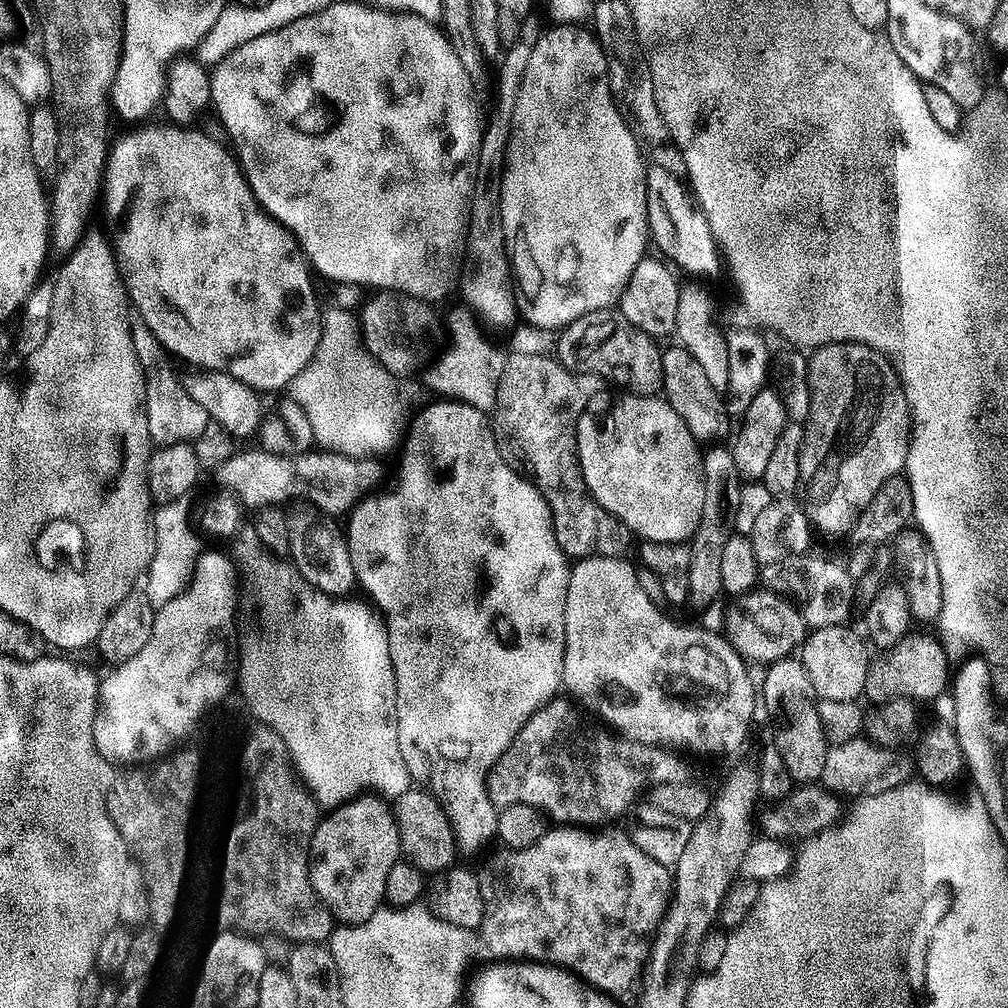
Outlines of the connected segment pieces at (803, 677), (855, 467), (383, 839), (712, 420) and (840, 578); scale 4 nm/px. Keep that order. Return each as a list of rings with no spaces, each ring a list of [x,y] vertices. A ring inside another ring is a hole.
[[[796,658],[775,660],[767,665],[762,684],[762,704],[768,707],[772,715],[772,728],[776,731],[774,746],[790,770],[790,778],[797,785],[816,784],[826,766],[826,754],[829,742],[822,730],[822,718],[818,718],[818,697],[806,674],[803,664]]]
[[[827,344],[821,348],[815,349],[811,353],[808,361],[808,389],[810,390],[810,410],[808,418],[803,425],[804,446],[800,452],[800,484],[802,492],[804,488],[803,507],[808,513],[808,519],[817,533],[825,532],[828,536],[840,536],[851,533],[856,526],[857,518],[870,506],[870,498],[878,494],[882,482],[886,478],[894,478],[905,471],[904,463],[908,458],[908,441],[912,438],[912,415],[908,412],[908,403],[906,394],[900,385],[900,378],[896,371],[892,369],[892,363],[880,352],[875,352],[870,346],[865,344]]]
[[[364,796],[349,803],[343,809],[344,817],[333,826],[324,840],[324,849],[320,852],[320,861],[315,861],[311,869],[312,889],[316,897],[328,908],[341,925],[364,924],[370,917],[381,911],[388,895],[388,879],[391,872],[398,868],[396,859],[401,859],[400,831],[396,825],[396,814],[388,808],[383,799]]]
[[[683,346],[663,349],[664,357],[662,366],[664,370],[664,387],[662,389],[663,399],[667,400],[674,414],[686,422],[690,434],[698,442],[704,440],[714,440],[710,442],[720,442],[728,432],[728,412],[724,409],[724,400],[721,389],[710,386],[710,378],[706,378],[706,373],[698,362],[686,351]]]
[[[805,554],[803,556],[791,556],[786,558],[780,564],[765,564],[761,567],[758,577],[759,583],[775,596],[783,596],[792,601],[800,609],[800,616],[804,619],[805,625],[809,629],[825,628],[826,626],[838,626],[847,621],[847,616],[854,612],[854,601],[856,598],[856,589],[854,581],[847,567],[843,563],[835,564],[832,560],[827,560],[824,556],[812,556]]]

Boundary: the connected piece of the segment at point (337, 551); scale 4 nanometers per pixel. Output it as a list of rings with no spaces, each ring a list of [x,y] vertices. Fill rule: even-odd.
[[[312,506],[296,508],[289,511],[286,516],[286,528],[292,531],[292,556],[291,563],[296,569],[318,590],[322,590],[328,596],[344,598],[353,587],[357,587],[358,581],[354,562],[350,562],[350,550],[348,549],[348,538],[343,527],[340,528],[335,519],[325,518],[318,514],[317,509]]]

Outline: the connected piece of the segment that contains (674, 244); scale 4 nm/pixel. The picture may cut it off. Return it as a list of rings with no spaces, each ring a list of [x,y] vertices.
[[[648,164],[646,210],[651,243],[655,247],[657,244],[661,252],[659,255],[671,261],[677,269],[684,268],[687,264],[712,264],[718,260],[718,245],[712,238],[708,217],[700,210],[681,177],[670,174],[670,170],[665,170],[662,166]]]

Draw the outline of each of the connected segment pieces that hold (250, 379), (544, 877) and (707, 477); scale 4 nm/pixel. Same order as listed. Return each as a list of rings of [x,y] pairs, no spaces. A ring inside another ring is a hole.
[[[163,123],[152,124],[149,128],[136,126],[133,127],[136,128],[133,132],[128,132],[117,140],[115,137],[111,141],[108,159],[104,165],[102,208],[104,204],[110,215],[120,216],[120,229],[117,230],[116,237],[111,237],[110,243],[116,253],[116,264],[120,268],[124,291],[128,294],[131,307],[140,311],[137,312],[139,319],[144,320],[146,326],[150,326],[154,338],[158,338],[164,351],[173,357],[181,356],[182,359],[197,364],[197,369],[200,370],[227,372],[229,376],[238,378],[260,394],[276,392],[279,388],[280,391],[287,389],[292,379],[304,369],[306,362],[310,362],[320,337],[322,308],[316,305],[316,292],[312,289],[311,278],[308,277],[310,268],[306,257],[301,252],[296,237],[256,203],[256,195],[252,193],[239,163],[227,147],[224,149],[218,141],[211,140],[204,132],[195,132],[195,127]]]
[[[554,826],[551,827],[540,840],[526,849],[504,850],[501,856],[496,856],[488,864],[488,869],[482,872],[484,888],[484,921],[478,932],[482,937],[483,947],[500,962],[535,962],[537,964],[550,964],[557,968],[571,970],[585,984],[601,991],[613,1001],[637,999],[642,987],[642,977],[646,972],[646,965],[650,955],[648,935],[655,933],[661,927],[669,911],[669,905],[674,895],[674,876],[669,868],[654,862],[650,854],[642,854],[638,846],[634,846],[631,835],[624,832],[604,832],[608,830],[589,830],[584,826]]]
[[[714,446],[710,452],[705,451],[704,461],[704,489],[706,490],[703,502],[702,518],[692,536],[689,548],[691,562],[687,570],[689,603],[698,607],[698,610],[708,608],[715,603],[723,593],[722,588],[722,551],[726,542],[735,533],[736,516],[740,506],[740,487],[742,481],[738,470],[734,466],[731,451],[724,446]]]

